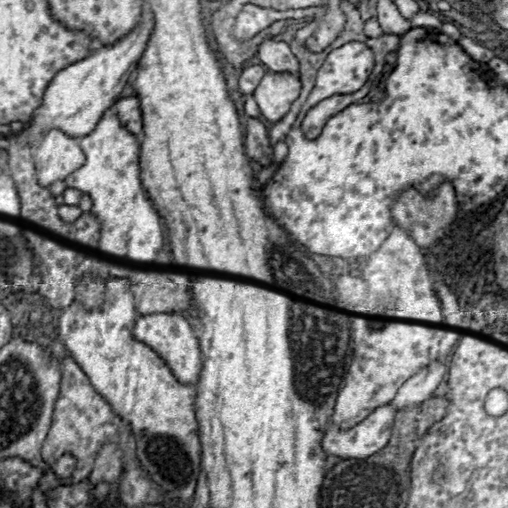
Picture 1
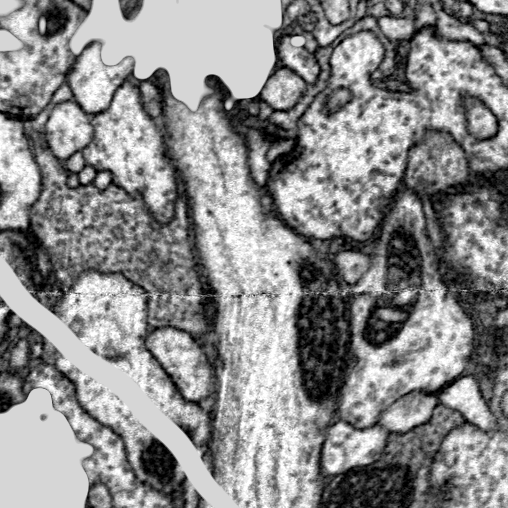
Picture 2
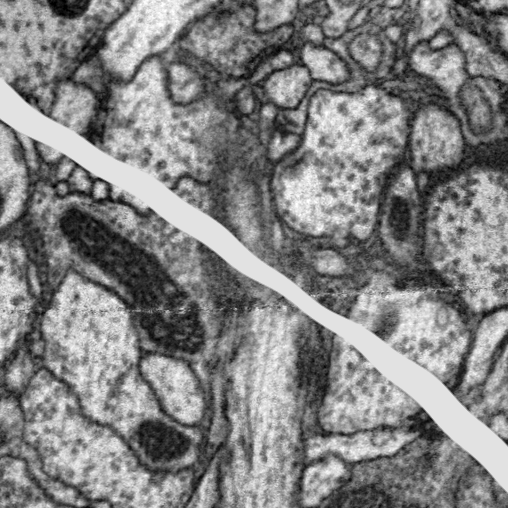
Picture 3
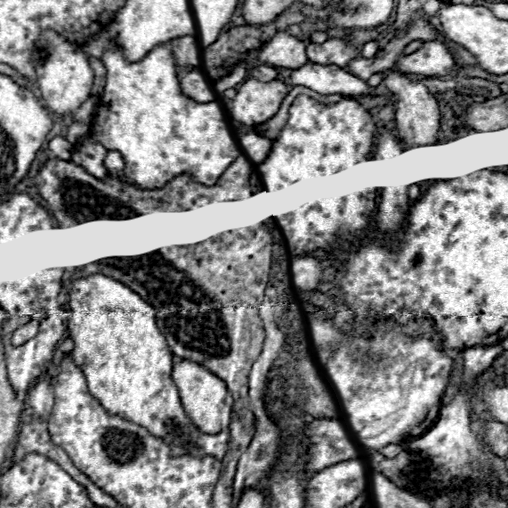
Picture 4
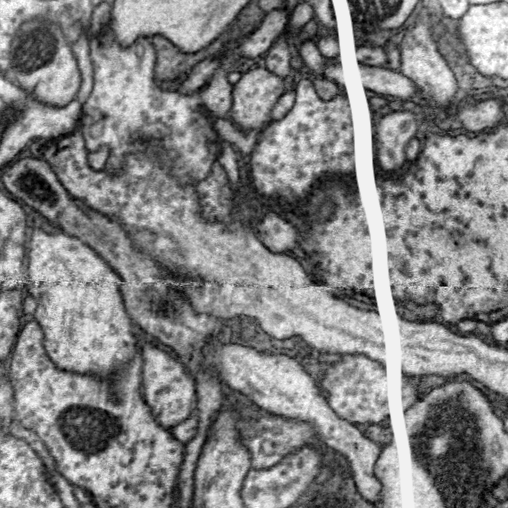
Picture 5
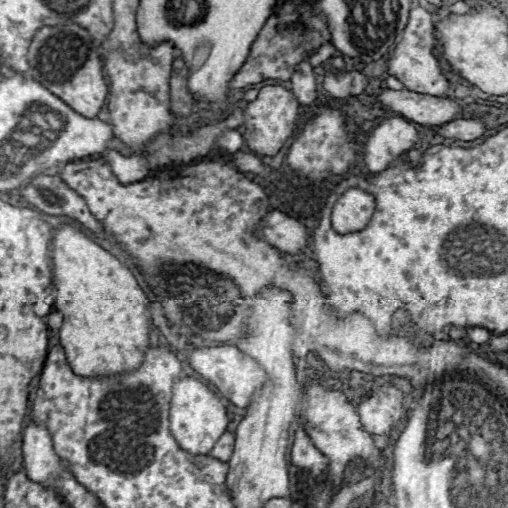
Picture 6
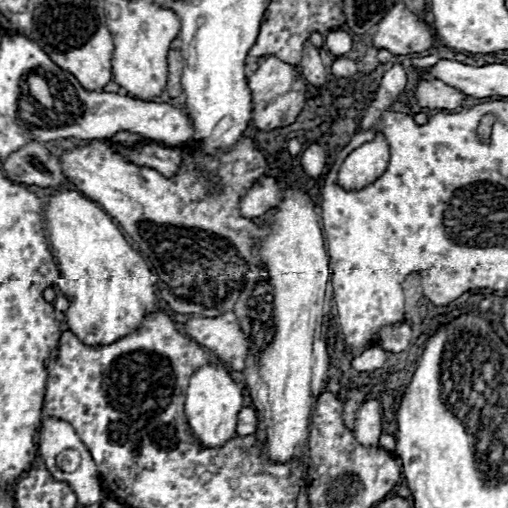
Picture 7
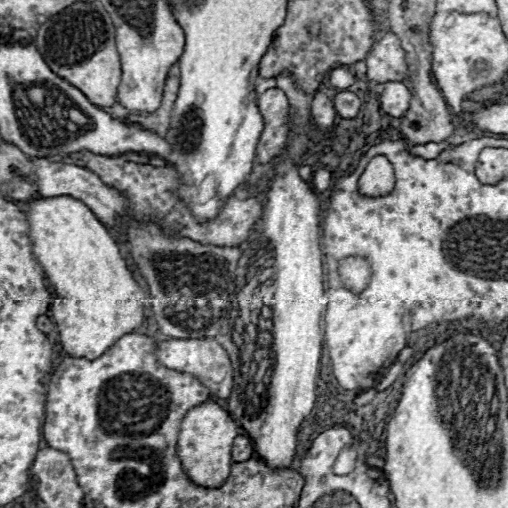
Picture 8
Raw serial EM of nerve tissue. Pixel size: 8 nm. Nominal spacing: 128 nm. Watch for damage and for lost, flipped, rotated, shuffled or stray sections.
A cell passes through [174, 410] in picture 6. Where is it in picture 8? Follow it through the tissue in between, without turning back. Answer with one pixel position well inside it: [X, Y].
[207, 433]

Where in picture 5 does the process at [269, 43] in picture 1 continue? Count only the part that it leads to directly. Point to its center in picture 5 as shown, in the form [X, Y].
[378, 80]

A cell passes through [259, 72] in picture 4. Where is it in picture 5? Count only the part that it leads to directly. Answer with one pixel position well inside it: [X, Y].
[278, 61]

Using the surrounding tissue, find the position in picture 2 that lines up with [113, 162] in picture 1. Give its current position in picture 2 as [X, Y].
[121, 147]

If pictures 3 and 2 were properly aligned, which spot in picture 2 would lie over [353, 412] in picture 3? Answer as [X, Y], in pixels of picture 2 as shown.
[369, 394]

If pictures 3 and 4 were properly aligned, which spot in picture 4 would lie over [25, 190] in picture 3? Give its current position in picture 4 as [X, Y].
[30, 161]

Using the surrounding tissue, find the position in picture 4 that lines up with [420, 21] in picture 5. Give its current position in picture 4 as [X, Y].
[399, 30]

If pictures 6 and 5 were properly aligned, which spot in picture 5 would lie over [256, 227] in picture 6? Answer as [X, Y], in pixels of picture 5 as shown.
[237, 212]

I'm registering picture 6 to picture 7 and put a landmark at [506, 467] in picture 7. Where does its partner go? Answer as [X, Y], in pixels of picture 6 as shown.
[493, 502]

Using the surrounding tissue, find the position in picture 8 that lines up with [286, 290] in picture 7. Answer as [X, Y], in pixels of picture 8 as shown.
[279, 318]

